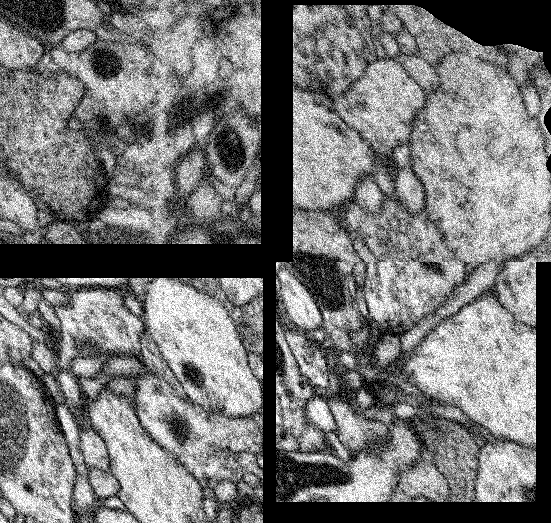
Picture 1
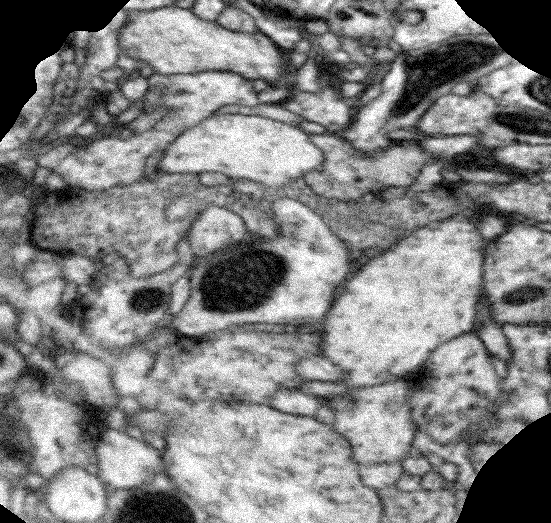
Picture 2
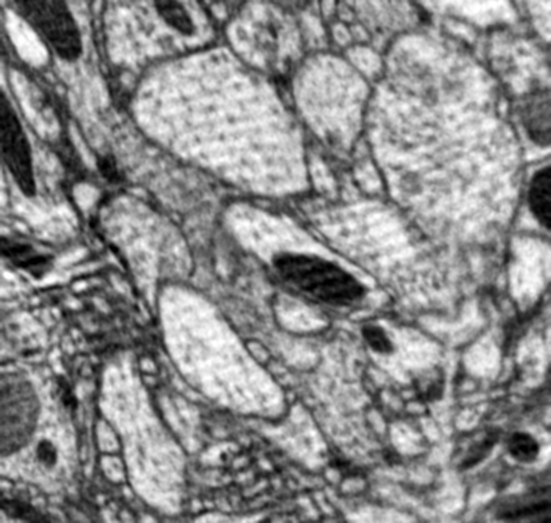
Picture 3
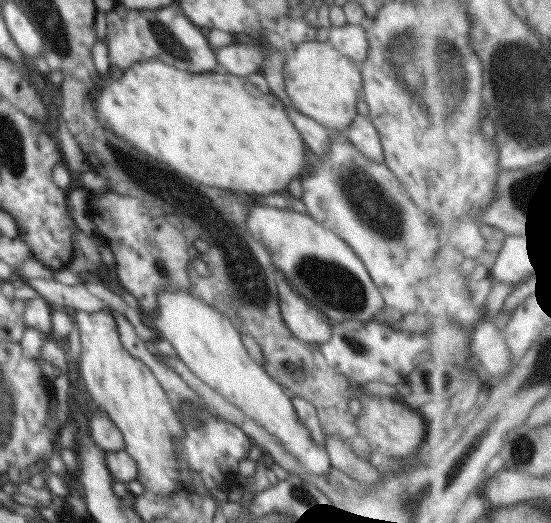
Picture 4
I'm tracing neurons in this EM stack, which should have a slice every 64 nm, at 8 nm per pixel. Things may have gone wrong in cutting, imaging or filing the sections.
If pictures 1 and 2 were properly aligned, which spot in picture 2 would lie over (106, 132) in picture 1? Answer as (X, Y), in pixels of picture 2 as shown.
(86, 278)

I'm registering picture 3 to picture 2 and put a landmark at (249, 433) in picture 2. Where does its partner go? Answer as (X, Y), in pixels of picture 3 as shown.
(431, 193)

